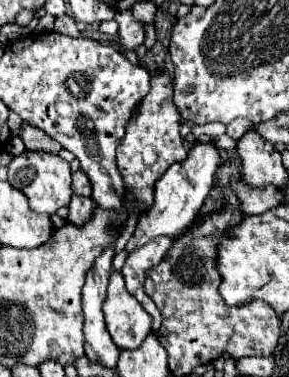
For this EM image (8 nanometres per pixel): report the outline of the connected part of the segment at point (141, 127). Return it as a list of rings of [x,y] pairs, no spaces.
[[[158,73],[152,77],[152,89],[140,103],[140,113],[134,117],[126,127],[126,137],[118,145],[118,169],[124,177],[126,189],[130,189],[136,195],[136,205],[146,211],[152,205],[152,191],[154,183],[166,173],[166,169],[186,159],[186,149],[182,143],[182,137],[178,133],[180,125],[180,113],[172,101],[172,83],[168,75]]]

